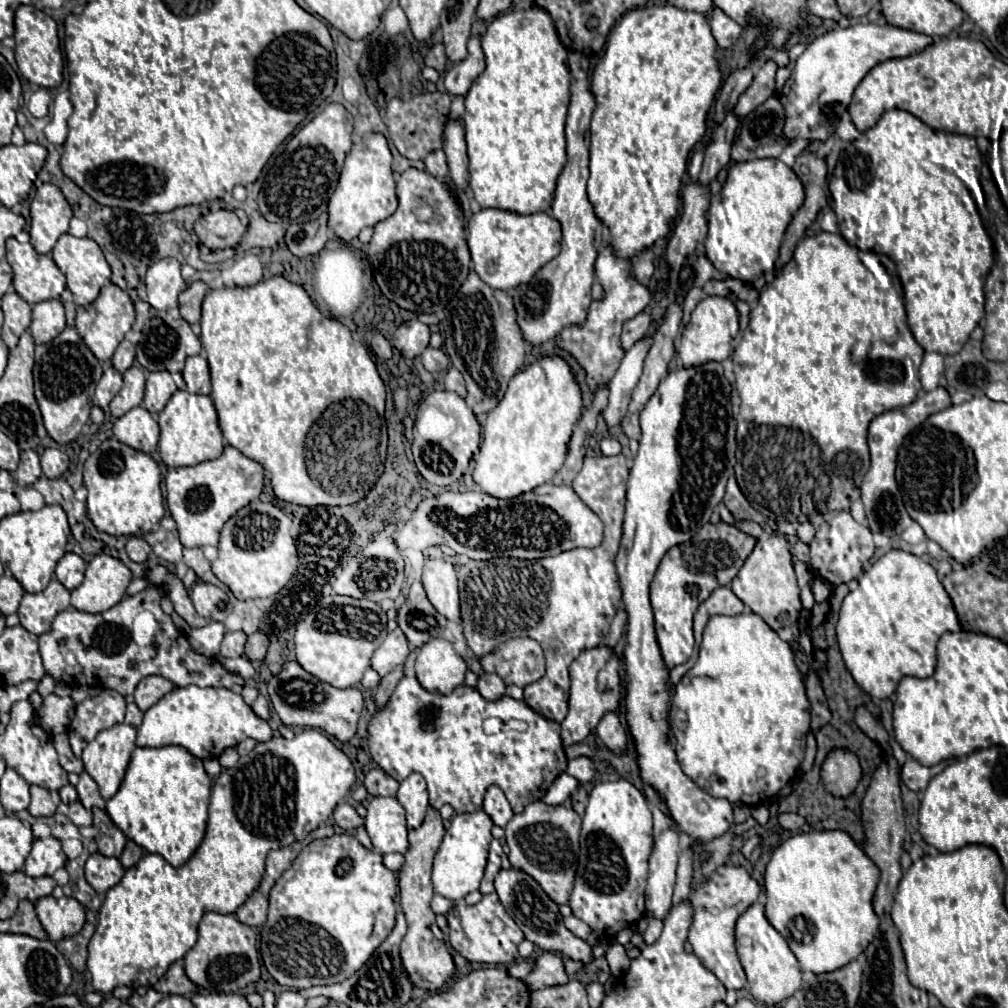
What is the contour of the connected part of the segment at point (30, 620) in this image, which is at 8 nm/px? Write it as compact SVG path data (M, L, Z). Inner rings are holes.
M52 579L42 593L24 593L18 607L20 625L34 635L42 635L50 629L52 619L68 607L70 591L58 579Z

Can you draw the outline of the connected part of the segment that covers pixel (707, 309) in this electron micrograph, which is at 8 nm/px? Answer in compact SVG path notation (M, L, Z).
M706 297L692 311L690 323L682 331L678 355L684 367L704 365L704 361L724 361L732 353L732 339L738 333L738 311L726 297Z

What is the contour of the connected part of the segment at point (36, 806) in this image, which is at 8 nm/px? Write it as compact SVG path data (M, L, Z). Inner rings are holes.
M32 785L30 787L30 795L32 795L32 801L28 805L28 811L34 817L50 817L50 815L56 813L56 807L60 803L58 791L50 791L50 789Z

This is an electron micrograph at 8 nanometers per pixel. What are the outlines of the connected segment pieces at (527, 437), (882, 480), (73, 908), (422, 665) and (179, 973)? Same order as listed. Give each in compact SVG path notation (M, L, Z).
M558 355L542 357L528 365L524 371L518 371L510 381L502 401L488 413L482 443L480 443L480 457L474 465L474 481L482 487L484 493L490 493L500 499L518 497L526 491L532 491L538 485L552 481L554 473L562 467L564 457L568 453L568 441L572 429L582 413L582 389L574 379L570 365L560 359Z
M938 387L934 391L920 391L916 401L910 403L908 407L902 409L892 409L886 411L882 415L878 415L876 419L872 419L870 429L868 429L868 445L870 445L870 457L872 457L872 465L868 469L868 473L864 475L862 481L862 503L866 507L866 517L868 517L868 527L874 533L884 533L884 535L900 535L910 523L910 515L906 513L904 501L900 497L896 479L894 479L894 471L896 471L896 455L898 449L904 441L904 437L918 427L920 423L924 423L932 413L938 413L946 407L950 407L950 395L944 387Z
M54 895L40 897L36 901L36 913L40 913L40 923L52 941L80 933L86 921L84 907L74 897L66 895L60 899Z
M446 639L428 641L416 657L416 679L430 693L452 693L452 689L464 683L466 669L464 659Z
M176 961L176 963L168 969L168 973L166 973L154 987L156 987L158 991L166 993L166 995L176 993L176 995L184 995L184 997L202 991L196 983L188 981L188 977L186 977L186 973L184 973L182 961Z

